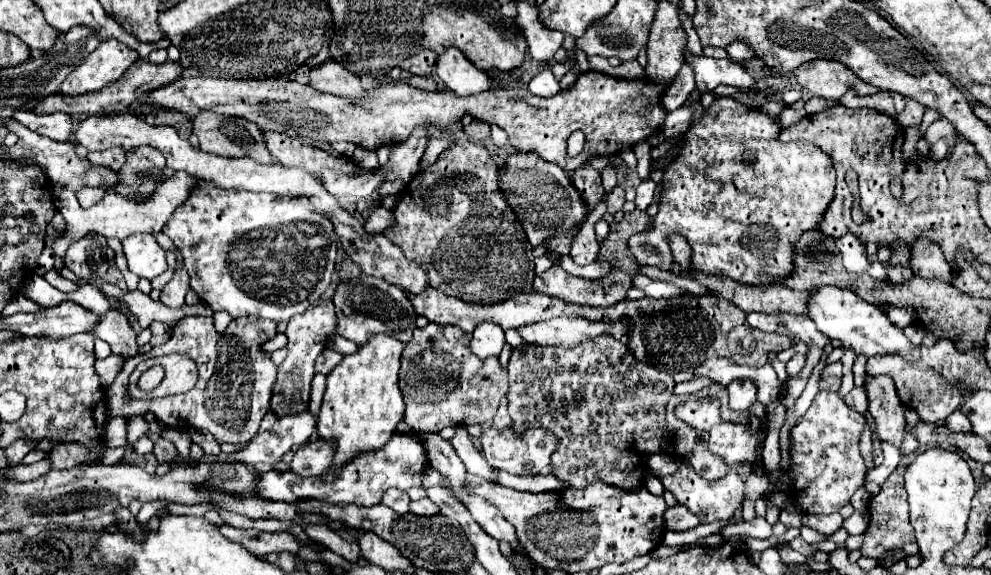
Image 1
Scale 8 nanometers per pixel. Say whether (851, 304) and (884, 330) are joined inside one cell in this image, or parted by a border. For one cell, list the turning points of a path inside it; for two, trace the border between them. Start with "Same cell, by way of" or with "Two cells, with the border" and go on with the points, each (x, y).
Same cell, by way of (872, 323)

